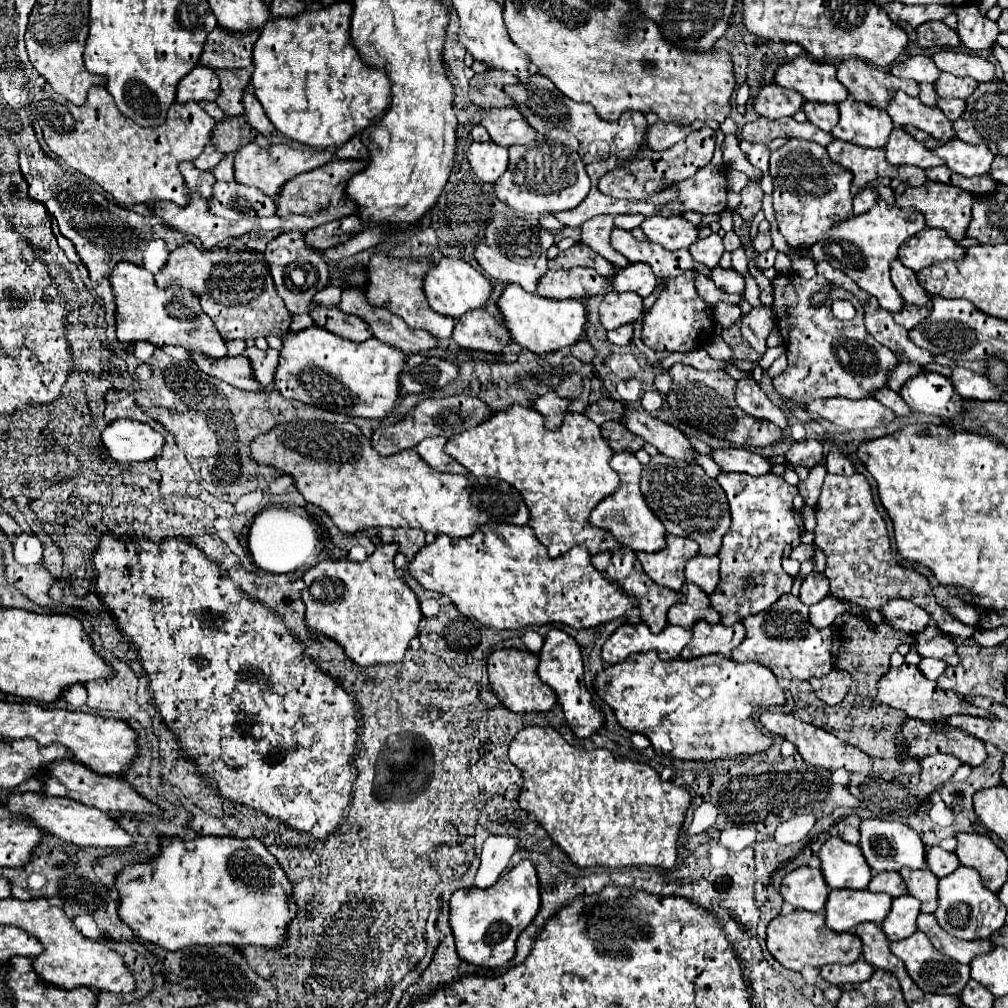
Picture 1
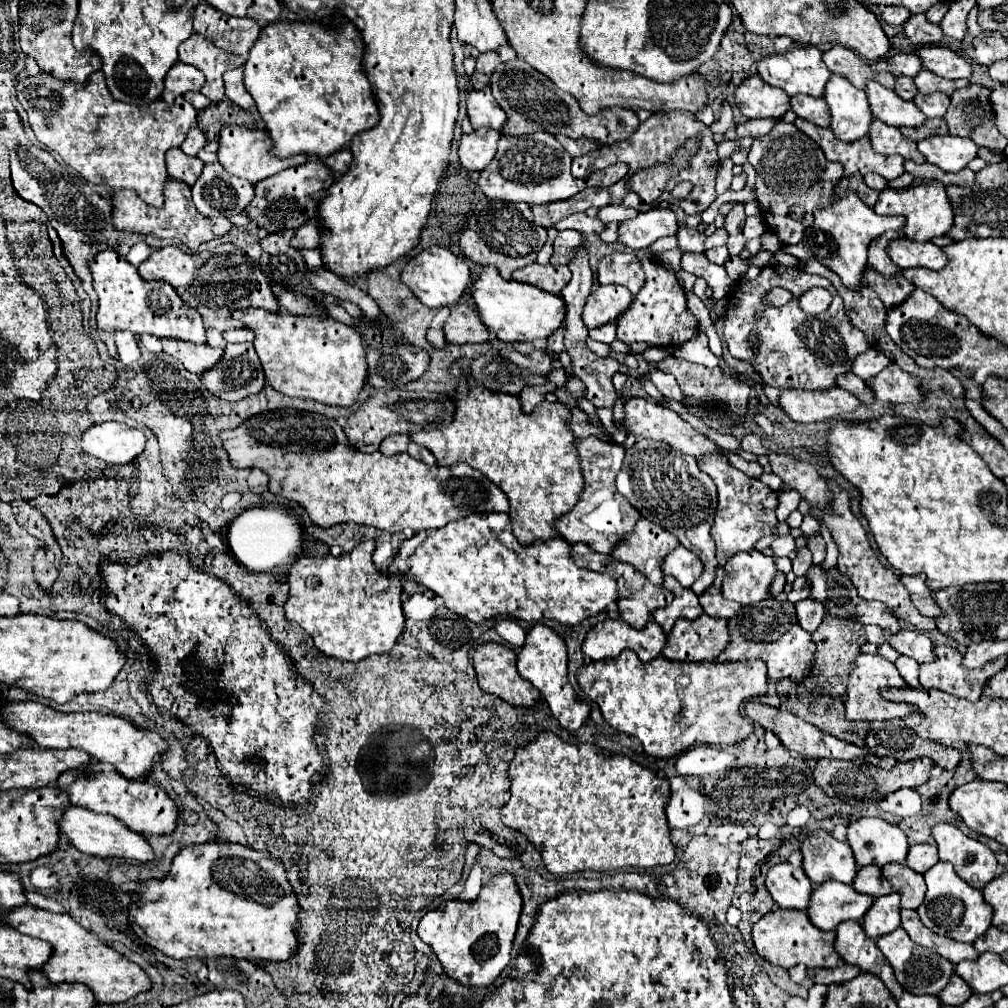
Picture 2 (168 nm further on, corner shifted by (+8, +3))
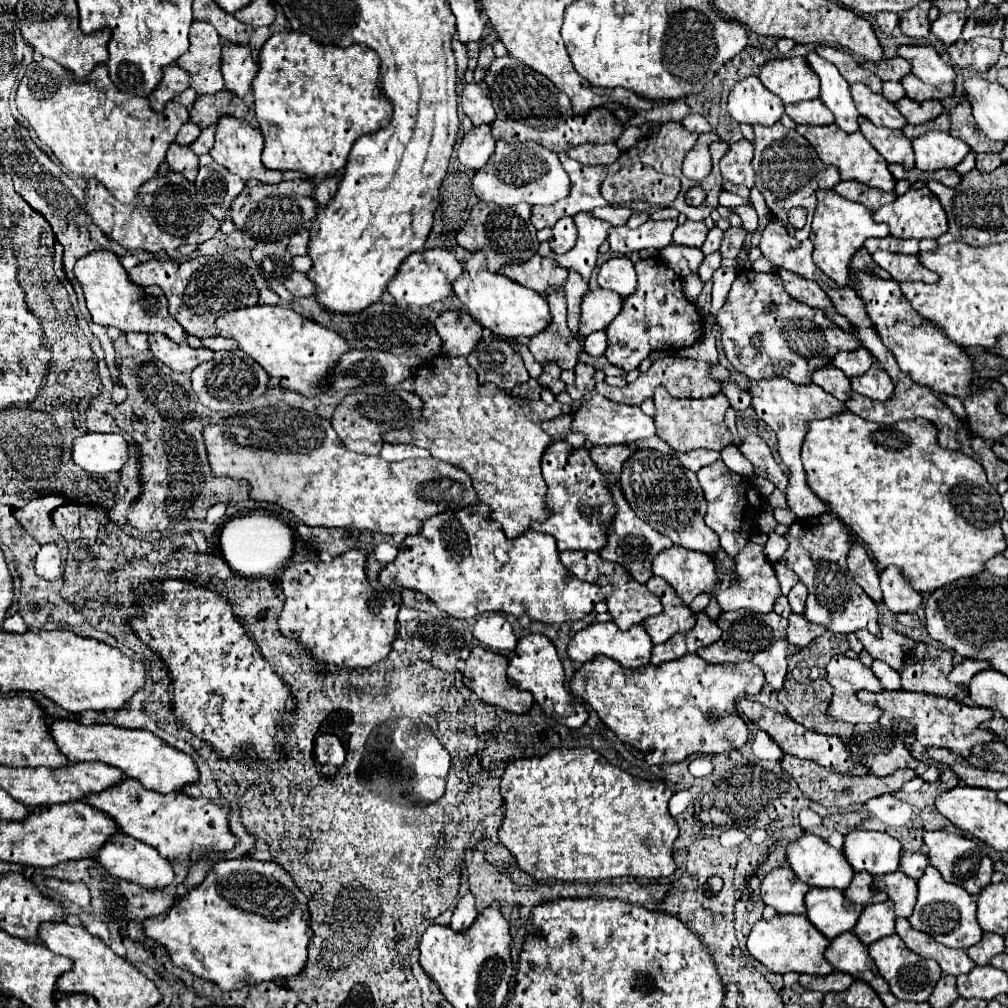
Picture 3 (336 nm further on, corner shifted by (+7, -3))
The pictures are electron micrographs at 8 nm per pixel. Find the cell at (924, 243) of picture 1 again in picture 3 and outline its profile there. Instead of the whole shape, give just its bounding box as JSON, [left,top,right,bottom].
[873,251,937,283]

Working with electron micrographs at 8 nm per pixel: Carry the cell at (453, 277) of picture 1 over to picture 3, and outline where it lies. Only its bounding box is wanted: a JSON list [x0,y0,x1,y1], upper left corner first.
[389,249,463,307]

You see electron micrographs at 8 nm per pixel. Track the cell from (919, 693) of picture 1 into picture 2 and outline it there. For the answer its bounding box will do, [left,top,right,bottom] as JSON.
[844,653,912,721]

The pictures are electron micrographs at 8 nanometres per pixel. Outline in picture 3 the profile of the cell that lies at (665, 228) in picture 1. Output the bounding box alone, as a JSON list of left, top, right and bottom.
[609,219,677,253]

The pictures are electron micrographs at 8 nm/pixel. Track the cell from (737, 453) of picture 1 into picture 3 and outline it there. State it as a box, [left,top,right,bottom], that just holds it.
[573,393,657,445]

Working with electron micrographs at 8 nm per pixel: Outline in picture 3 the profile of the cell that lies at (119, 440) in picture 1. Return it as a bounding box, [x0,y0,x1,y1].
[73,433,129,473]

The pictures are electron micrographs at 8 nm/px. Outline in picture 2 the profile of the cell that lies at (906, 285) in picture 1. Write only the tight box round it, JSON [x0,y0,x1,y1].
[868,231,901,277]

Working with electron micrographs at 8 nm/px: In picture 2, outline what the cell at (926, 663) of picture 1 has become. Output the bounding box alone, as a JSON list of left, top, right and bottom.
[894,655,920,687]

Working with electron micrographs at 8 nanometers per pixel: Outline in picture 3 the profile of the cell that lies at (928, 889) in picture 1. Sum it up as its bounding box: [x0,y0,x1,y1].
[873,871,917,917]

